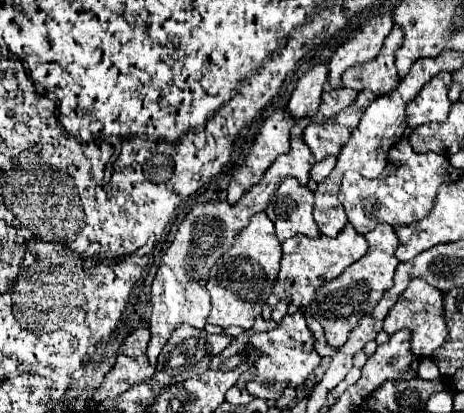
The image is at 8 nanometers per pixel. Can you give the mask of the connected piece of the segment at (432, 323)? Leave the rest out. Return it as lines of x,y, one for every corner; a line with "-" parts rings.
411,280
407,292
403,294
403,300
391,308
391,314
387,314
387,320
383,322
383,330
387,334
393,334
397,330
409,328
411,330
411,352
415,358
431,358
437,348
441,348
447,340
447,322
445,322
445,302
443,292
427,284
425,280

